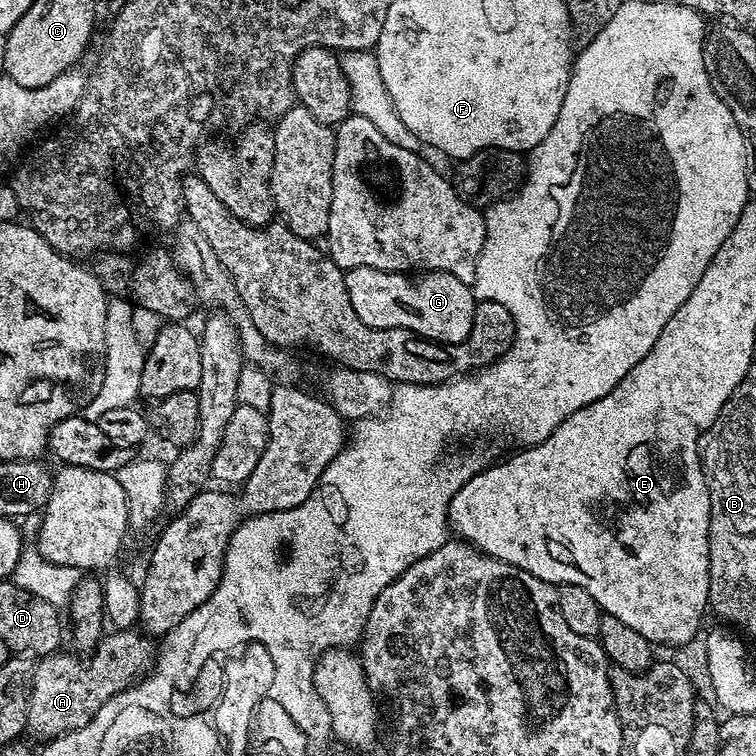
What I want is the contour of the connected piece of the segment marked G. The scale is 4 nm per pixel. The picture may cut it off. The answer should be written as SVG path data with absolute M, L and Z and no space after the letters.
M358 266L345 271L344 281L350 294L350 302L358 318L362 318L366 326L405 328L427 340L435 340L437 344L457 344L466 338L466 334L470 334L478 301L472 295L471 287L458 282L454 274L405 274Z

